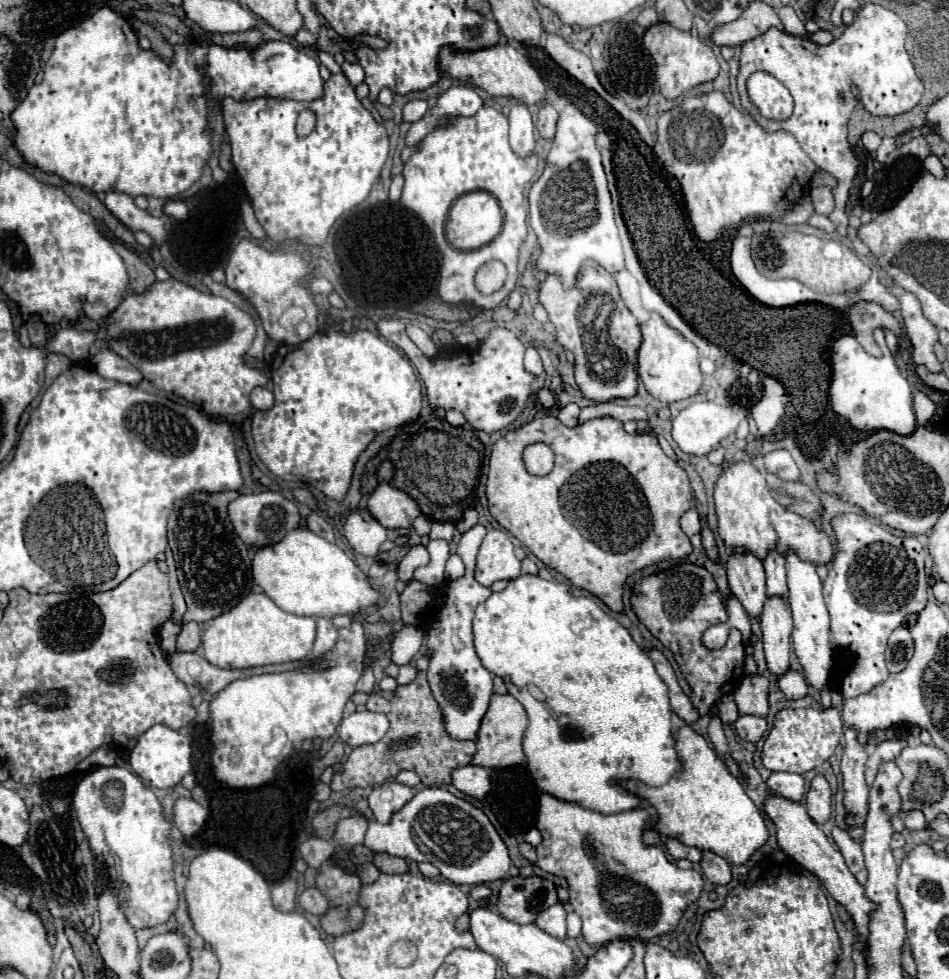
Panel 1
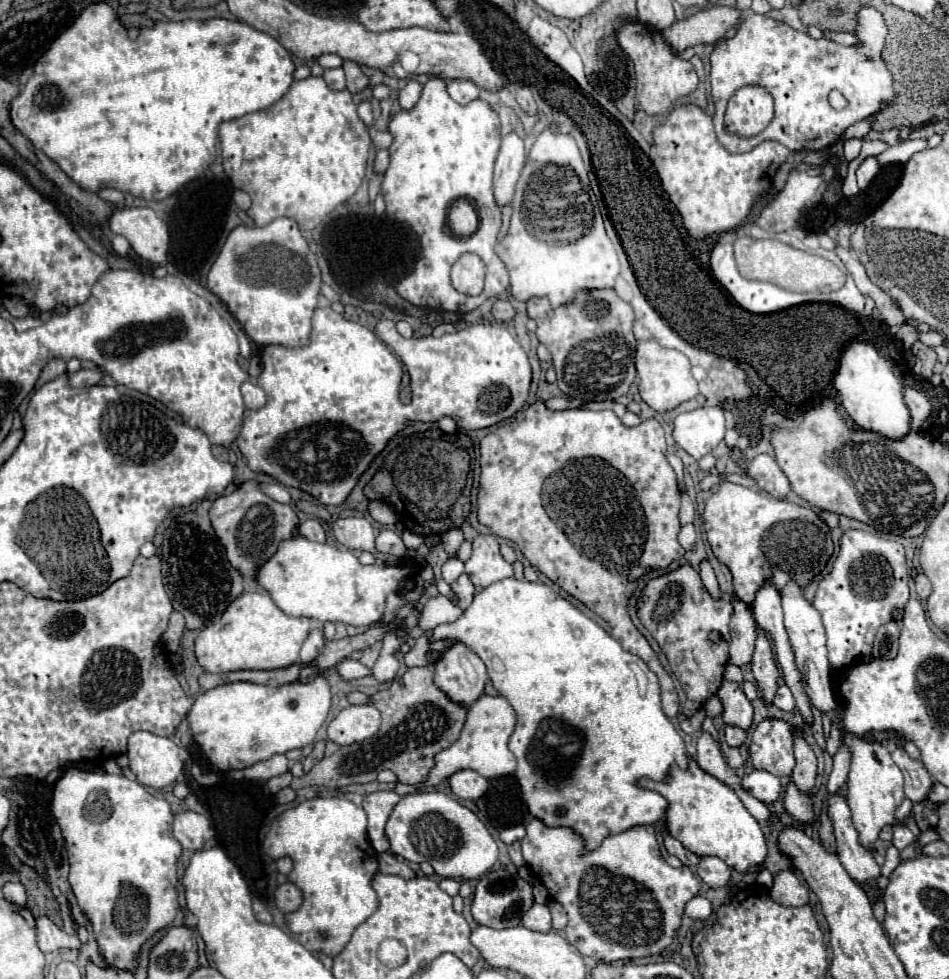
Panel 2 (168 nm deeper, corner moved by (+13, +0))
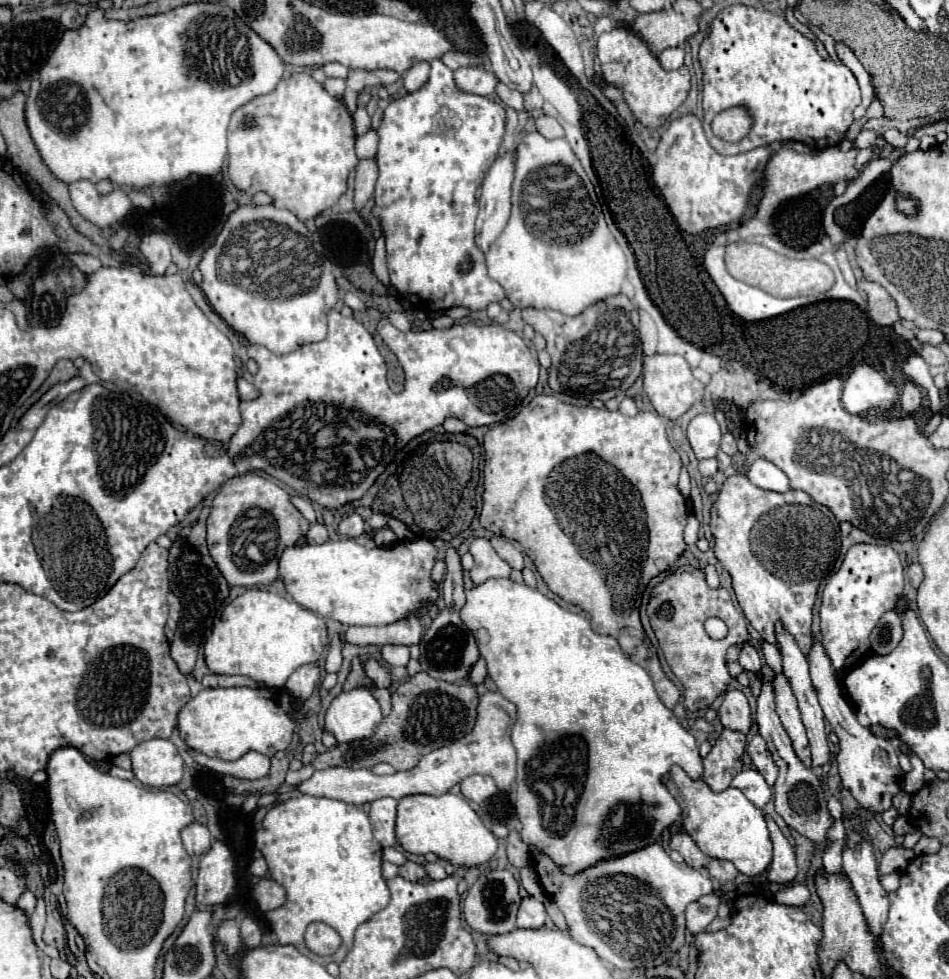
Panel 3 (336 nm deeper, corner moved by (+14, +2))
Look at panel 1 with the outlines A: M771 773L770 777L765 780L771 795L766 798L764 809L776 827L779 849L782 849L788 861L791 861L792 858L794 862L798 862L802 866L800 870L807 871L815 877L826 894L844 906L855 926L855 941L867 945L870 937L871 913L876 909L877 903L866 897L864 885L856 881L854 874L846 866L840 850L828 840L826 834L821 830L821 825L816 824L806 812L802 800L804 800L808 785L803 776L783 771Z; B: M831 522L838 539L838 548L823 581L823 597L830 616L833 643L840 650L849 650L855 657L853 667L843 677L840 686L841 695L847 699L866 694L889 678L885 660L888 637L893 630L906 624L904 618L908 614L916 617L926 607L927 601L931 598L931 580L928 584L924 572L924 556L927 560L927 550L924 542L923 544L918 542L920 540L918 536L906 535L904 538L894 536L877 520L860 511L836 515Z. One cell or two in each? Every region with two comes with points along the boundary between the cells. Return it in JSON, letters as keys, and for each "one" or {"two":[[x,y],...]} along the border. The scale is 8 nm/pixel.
{"A":{"two":[[771,795],[781,795],[787,799],[801,802]]},"B":"one"}

